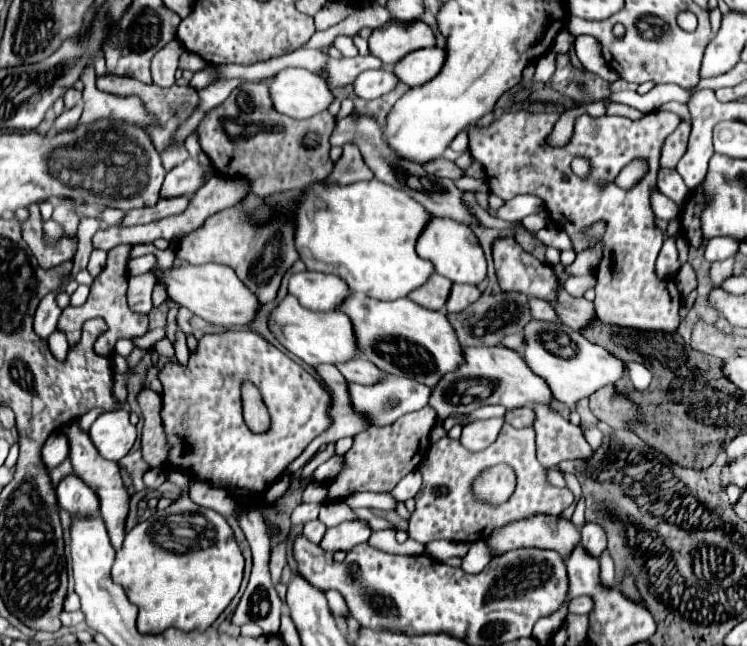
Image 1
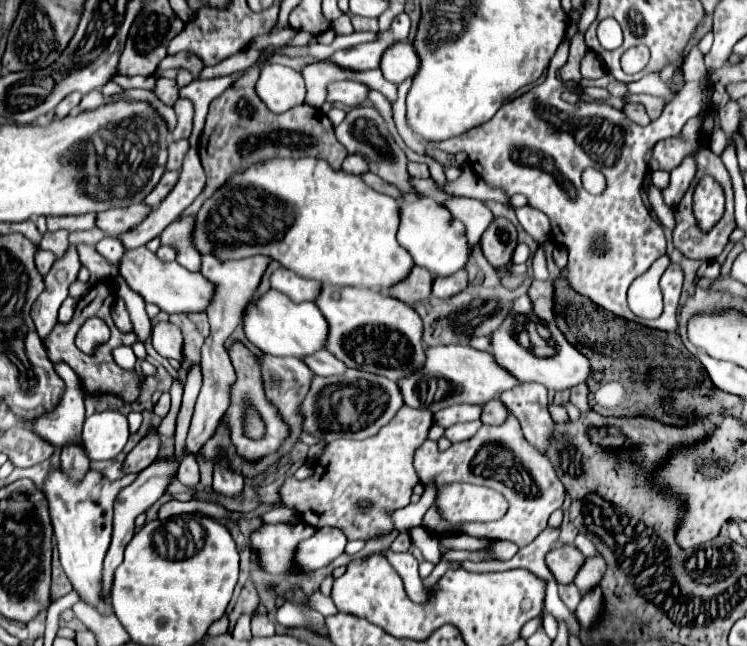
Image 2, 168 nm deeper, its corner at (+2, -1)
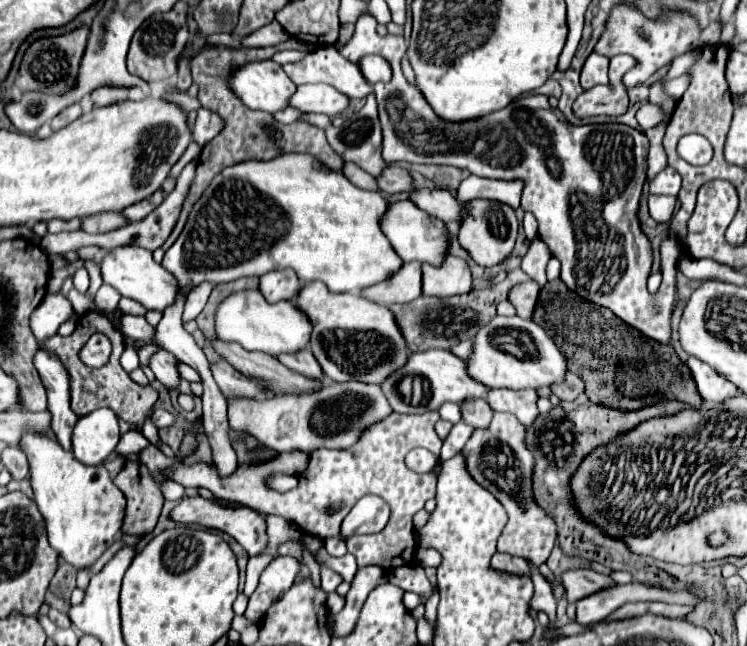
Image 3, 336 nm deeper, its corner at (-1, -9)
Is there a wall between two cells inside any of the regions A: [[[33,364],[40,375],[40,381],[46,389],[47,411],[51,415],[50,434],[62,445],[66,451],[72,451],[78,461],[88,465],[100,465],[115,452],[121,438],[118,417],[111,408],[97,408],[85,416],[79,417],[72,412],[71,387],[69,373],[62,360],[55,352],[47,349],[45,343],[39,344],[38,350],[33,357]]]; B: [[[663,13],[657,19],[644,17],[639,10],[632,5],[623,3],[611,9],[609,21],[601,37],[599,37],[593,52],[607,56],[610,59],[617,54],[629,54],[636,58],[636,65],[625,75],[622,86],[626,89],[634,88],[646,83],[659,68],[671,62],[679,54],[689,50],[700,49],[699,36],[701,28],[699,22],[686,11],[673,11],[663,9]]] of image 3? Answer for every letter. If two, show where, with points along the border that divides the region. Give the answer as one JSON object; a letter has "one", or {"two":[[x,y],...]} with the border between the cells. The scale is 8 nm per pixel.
{"A":{"two":[[78,416],[72,428],[71,450]]},"B":"one"}

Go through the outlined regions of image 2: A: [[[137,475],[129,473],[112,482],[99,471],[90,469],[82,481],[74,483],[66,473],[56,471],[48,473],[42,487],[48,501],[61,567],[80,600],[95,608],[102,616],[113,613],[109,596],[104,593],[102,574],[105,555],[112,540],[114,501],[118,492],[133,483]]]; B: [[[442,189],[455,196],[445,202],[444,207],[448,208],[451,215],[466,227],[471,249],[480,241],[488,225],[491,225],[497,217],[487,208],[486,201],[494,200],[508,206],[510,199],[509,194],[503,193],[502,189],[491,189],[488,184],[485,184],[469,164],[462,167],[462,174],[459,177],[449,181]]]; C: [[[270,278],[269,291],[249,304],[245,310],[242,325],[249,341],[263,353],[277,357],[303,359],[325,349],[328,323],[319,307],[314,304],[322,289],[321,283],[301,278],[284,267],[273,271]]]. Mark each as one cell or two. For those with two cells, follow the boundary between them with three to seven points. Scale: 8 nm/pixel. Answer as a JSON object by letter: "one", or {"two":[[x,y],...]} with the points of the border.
{"A":"one","B":{"two":[[455,197],[470,197],[484,203]]},"C":{"two":[[270,289],[274,288],[282,291],[296,302],[309,300],[313,303]]}}

